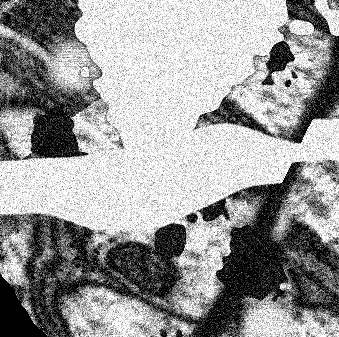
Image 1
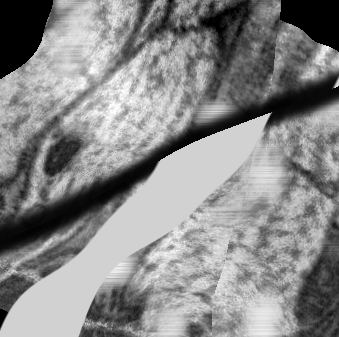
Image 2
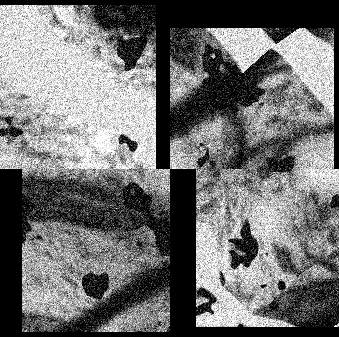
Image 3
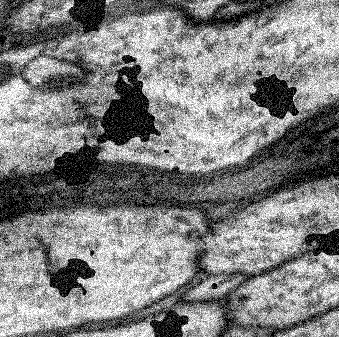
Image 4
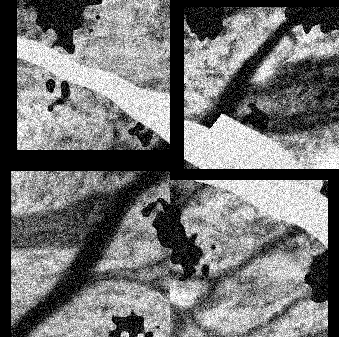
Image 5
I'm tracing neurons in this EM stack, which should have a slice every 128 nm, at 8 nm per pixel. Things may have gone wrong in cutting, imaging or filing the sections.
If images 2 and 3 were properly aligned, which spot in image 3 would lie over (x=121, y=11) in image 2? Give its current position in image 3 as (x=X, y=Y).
(x=235, y=123)

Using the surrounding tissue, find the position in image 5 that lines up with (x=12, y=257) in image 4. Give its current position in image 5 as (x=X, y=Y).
(x=27, y=273)

